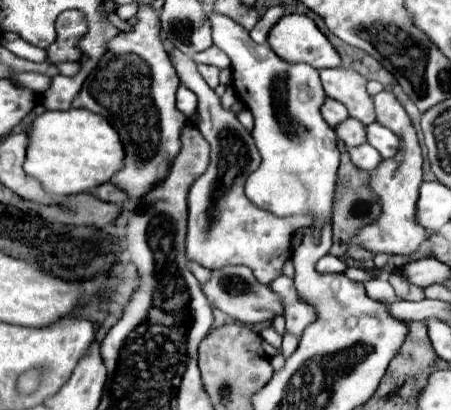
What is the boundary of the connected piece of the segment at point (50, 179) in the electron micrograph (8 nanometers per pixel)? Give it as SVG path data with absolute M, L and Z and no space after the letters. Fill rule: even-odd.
M68 109L68 111L46 111L36 117L28 131L28 161L24 161L24 171L36 177L42 187L56 197L70 197L78 193L90 193L92 189L108 183L114 171L124 167L124 145L116 135L116 129L104 119L104 115L92 113L88 109Z

